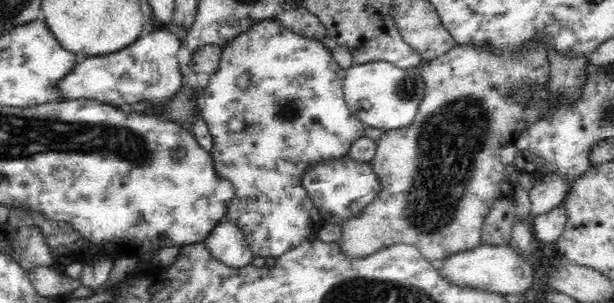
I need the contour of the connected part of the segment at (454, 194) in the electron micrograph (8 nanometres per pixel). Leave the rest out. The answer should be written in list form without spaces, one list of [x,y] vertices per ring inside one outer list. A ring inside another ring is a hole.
[[[537,33],[534,37],[531,37],[528,41],[525,41],[525,46],[521,46],[521,48],[517,48],[517,50],[513,50],[513,52],[508,52],[507,49],[501,49],[501,52],[496,52],[496,50],[492,48],[490,44],[481,44],[481,46],[480,44],[457,45],[453,49],[449,49],[449,52],[447,52],[446,54],[439,56],[436,60],[431,60],[429,62],[423,63],[420,66],[420,74],[421,74],[421,77],[423,78],[424,84],[426,85],[426,90],[424,93],[424,97],[421,99],[420,106],[418,107],[416,119],[413,120],[413,124],[405,128],[385,131],[384,134],[376,140],[376,145],[377,145],[376,153],[374,157],[368,161],[368,163],[372,165],[372,168],[375,168],[377,177],[379,177],[381,180],[380,195],[377,195],[377,198],[373,200],[372,203],[369,203],[368,206],[365,207],[364,210],[361,211],[359,215],[355,215],[354,217],[348,218],[341,224],[342,235],[340,236],[340,239],[338,240],[338,244],[339,244],[339,247],[342,249],[342,251],[348,257],[361,258],[364,256],[371,256],[371,254],[373,254],[374,252],[377,252],[378,250],[381,250],[381,248],[387,248],[389,245],[403,243],[403,244],[413,245],[415,248],[419,249],[420,253],[427,260],[438,264],[441,262],[441,260],[447,259],[448,256],[456,255],[457,253],[467,251],[472,248],[477,248],[477,245],[482,243],[481,242],[481,227],[482,227],[482,224],[484,223],[485,217],[488,215],[489,209],[493,206],[493,203],[495,203],[496,200],[499,200],[505,197],[512,198],[514,194],[515,184],[510,183],[510,181],[507,179],[505,175],[504,168],[506,166],[503,165],[501,161],[499,160],[499,155],[498,155],[499,151],[501,150],[501,148],[503,148],[503,146],[507,146],[510,143],[514,143],[518,136],[518,133],[521,132],[522,129],[525,128],[526,126],[529,126],[529,124],[531,124],[531,122],[533,122],[535,118],[539,118],[539,116],[543,114],[543,110],[545,110],[545,106],[547,106],[546,104],[544,104],[544,100],[549,99],[549,98],[544,98],[544,96],[547,96],[547,82],[550,80],[550,63],[548,60],[547,51],[545,50],[544,46],[541,45],[541,42],[539,39],[540,36],[541,36],[541,33]],[[523,82],[532,82],[532,84],[536,84],[536,86],[538,86],[538,92],[535,93],[535,96],[533,96],[533,102],[531,102],[532,106],[527,108],[523,108],[521,107],[521,105],[518,105],[518,104],[513,104],[513,102],[510,102],[510,100],[506,98],[506,94],[508,92],[511,92],[511,86],[517,86],[518,84],[523,84]]]

